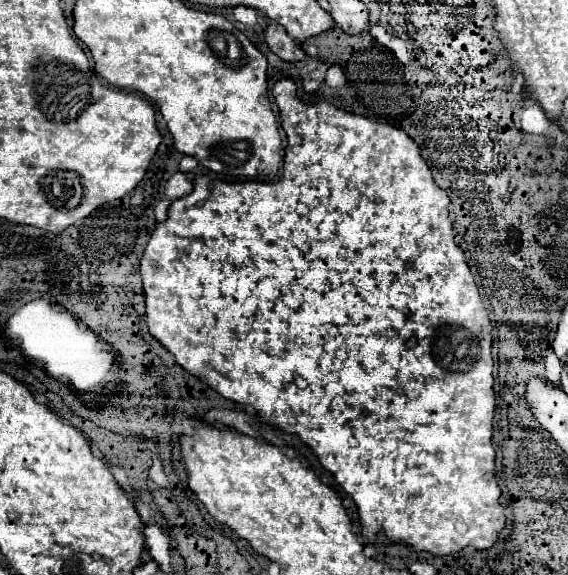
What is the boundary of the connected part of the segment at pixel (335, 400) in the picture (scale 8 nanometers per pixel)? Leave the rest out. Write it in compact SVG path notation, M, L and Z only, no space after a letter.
M280 79L274 87L274 101L278 105L278 113L280 113L280 121L282 121L282 129L286 131L287 147L284 150L283 159L283 174L278 181L246 181L246 183L224 183L220 179L210 179L208 175L198 175L194 179L194 191L178 201L174 201L168 209L168 219L164 223L158 223L150 243L144 251L144 257L140 261L140 275L144 281L144 297L146 297L146 325L152 337L156 337L174 357L176 363L188 371L190 375L198 377L200 381L204 381L210 389L214 389L216 393L220 393L222 397L242 403L242 405L252 405L260 417L262 423L268 423L284 433L296 435L304 445L308 445L314 455L318 457L320 465L330 471L334 475L334 479L338 481L338 485L354 499L354 503L358 505L358 513L360 513L360 523L362 523L362 535L364 537L372 537L378 533L384 533L392 543L406 543L410 545L414 551L426 551L438 557L444 555L456 555L466 547L472 547L476 551L484 551L490 549L496 541L498 541L498 533L504 529L506 525L506 515L502 505L498 503L500 499L500 487L494 475L494 447L492 447L492 419L494 419L494 409L496 409L496 401L494 401L494 389L492 389L492 371L494 371L494 359L492 359L492 323L490 317L482 305L482 299L478 297L478 287L474 283L474 277L470 273L470 267L466 265L464 253L462 249L454 243L454 229L452 229L452 221L448 217L448 203L450 197L444 189L440 189L430 173L428 163L422 159L420 155L420 147L402 131L396 129L392 125L386 123L378 123L360 115L352 115L346 113L326 101L318 103L318 105L304 105L300 99L296 99L294 95L294 83L290 83L288 79Z

